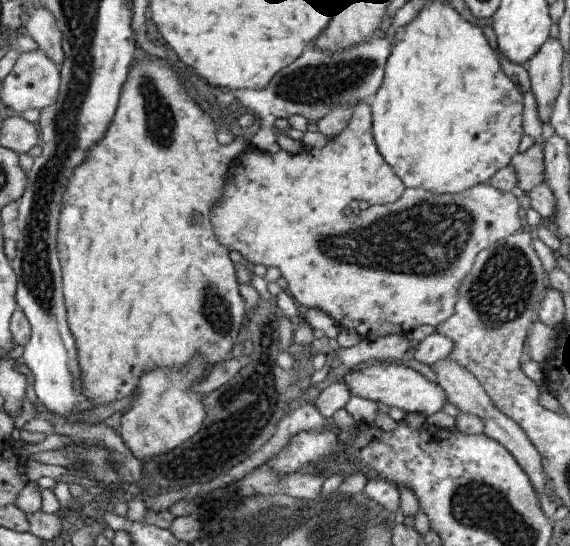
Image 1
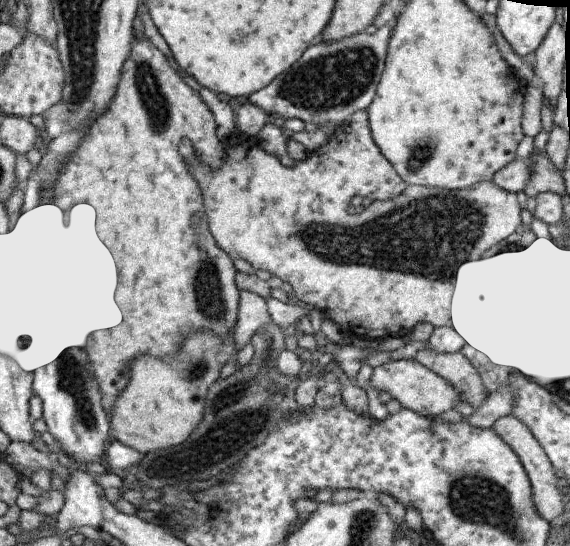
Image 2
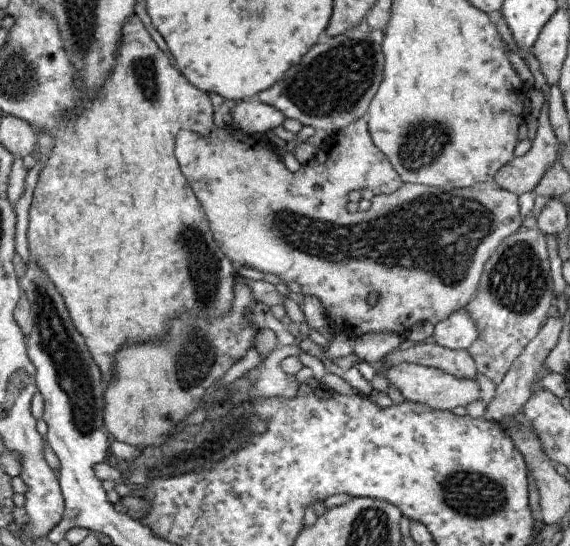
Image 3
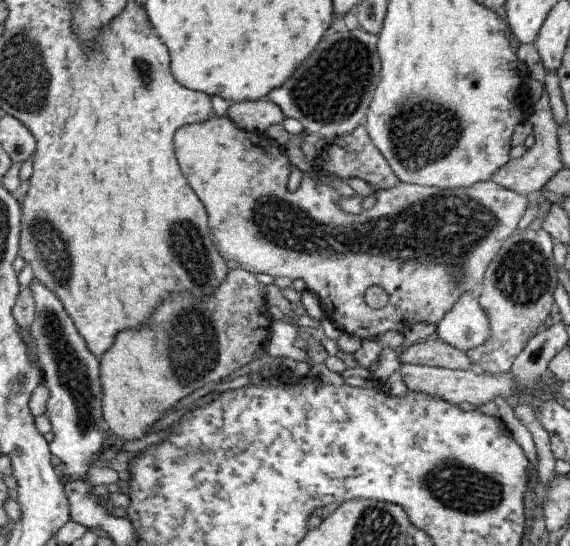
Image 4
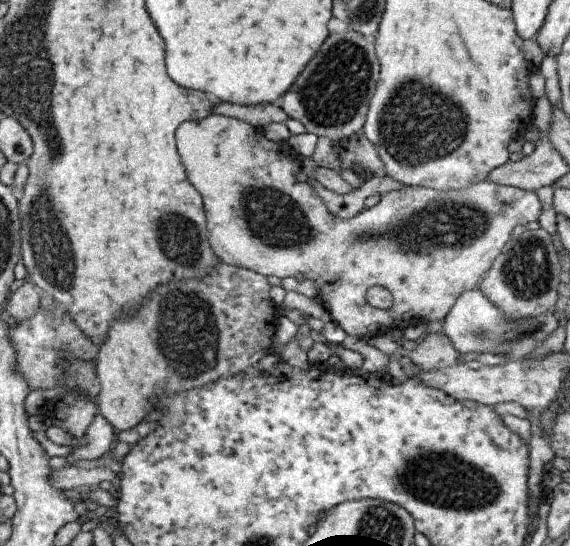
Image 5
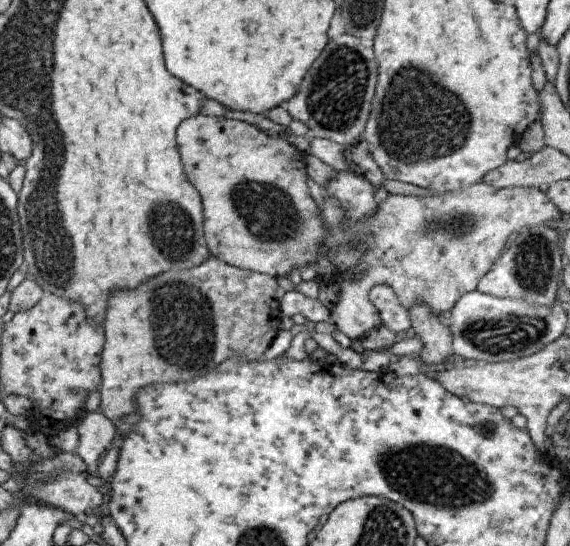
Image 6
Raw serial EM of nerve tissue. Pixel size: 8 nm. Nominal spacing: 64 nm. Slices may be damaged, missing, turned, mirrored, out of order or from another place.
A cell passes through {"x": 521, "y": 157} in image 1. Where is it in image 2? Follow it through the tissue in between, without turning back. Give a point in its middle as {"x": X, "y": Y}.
{"x": 544, "y": 177}

